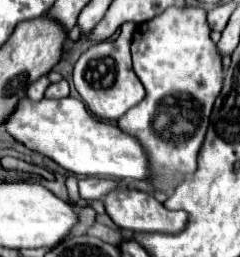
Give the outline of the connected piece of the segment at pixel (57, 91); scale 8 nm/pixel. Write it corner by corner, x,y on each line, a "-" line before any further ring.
59,81
59,83
51,83
45,91
45,97
47,99
61,99
61,97
67,97
69,95
69,85
67,81

